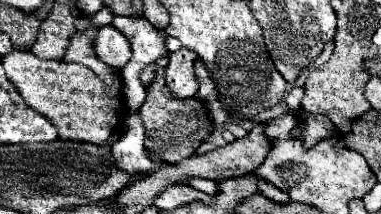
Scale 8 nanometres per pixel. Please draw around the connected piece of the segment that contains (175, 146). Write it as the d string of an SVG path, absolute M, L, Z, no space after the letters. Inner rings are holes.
M158 67L154 83L150 83L146 91L148 91L148 97L138 111L144 121L144 129L146 129L146 149L162 157L162 161L166 163L180 163L182 159L190 157L212 131L212 125L206 115L206 107L194 97L172 99L172 95L168 95L164 89L164 67ZM148 141L152 143L148 145Z

